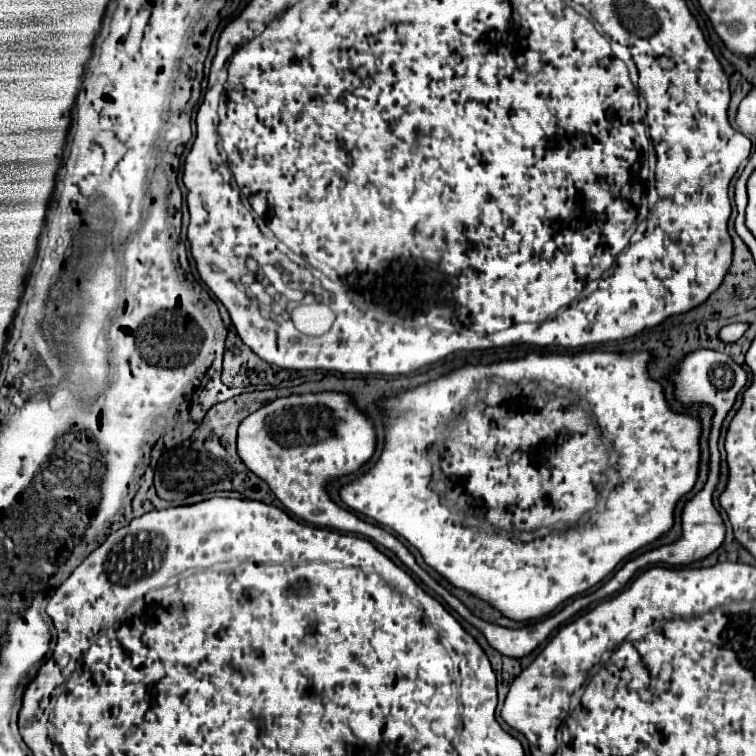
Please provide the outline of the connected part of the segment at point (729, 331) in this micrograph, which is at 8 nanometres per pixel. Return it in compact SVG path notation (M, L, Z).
M733 323L733 325L727 325L719 331L719 339L723 343L735 343L743 333L747 331L747 325L745 323Z

